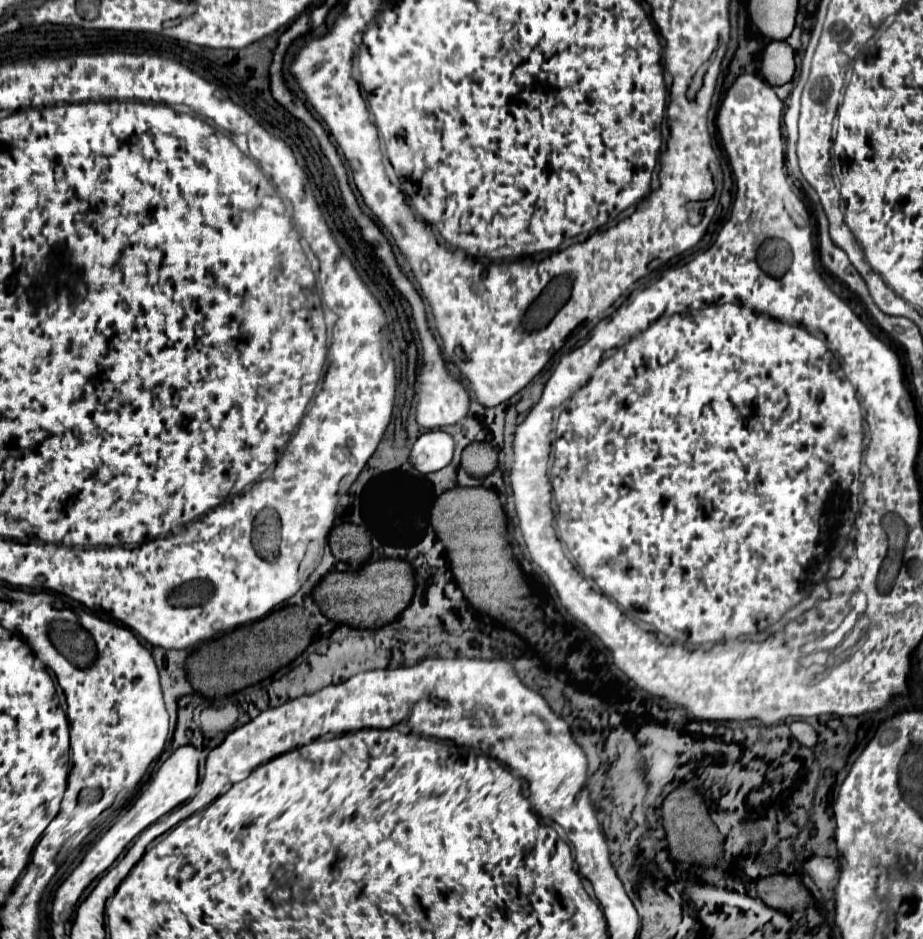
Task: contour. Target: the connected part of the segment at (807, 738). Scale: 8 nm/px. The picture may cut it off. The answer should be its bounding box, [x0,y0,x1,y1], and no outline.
[790,720,818,748]

